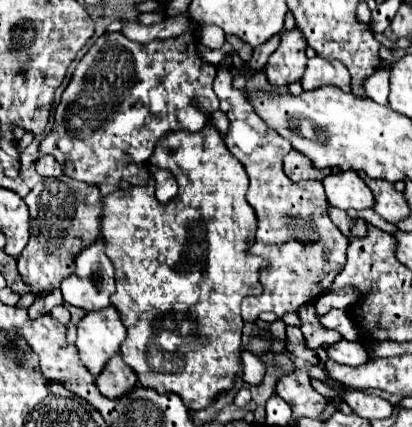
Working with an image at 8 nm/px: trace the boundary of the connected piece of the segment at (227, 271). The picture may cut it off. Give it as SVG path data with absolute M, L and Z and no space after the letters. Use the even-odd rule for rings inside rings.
M205 125L205 129L199 131L199 133L175 131L175 133L165 135L159 141L159 145L155 147L153 165L157 165L161 169L169 169L175 175L175 181L179 185L179 193L177 193L177 197L173 201L169 201L167 205L161 205L157 201L157 197L155 197L153 183L149 183L145 187L119 189L119 191L113 191L111 195L107 195L103 199L103 237L105 237L105 243L107 243L107 257L111 259L111 263L115 267L115 281L117 281L117 291L115 291L115 295L111 295L111 303L117 307L117 311L121 313L121 321L127 327L127 337L125 337L125 341L121 345L123 361L127 365L131 365L131 369L137 373L139 383L143 387L153 387L159 393L167 393L167 391L177 393L183 399L183 403L187 405L187 409L197 411L197 409L207 407L221 391L229 389L231 383L233 383L233 377L235 377L237 367L239 367L239 347L241 347L241 327L243 327L241 301L243 301L245 295L259 295L261 293L259 269L263 269L263 265L267 265L267 263L261 257L253 257L253 255L245 253L247 247L251 245L251 241L255 239L255 225L257 225L255 213L253 213L251 205L247 205L247 199L245 199L245 193L247 193L247 173L245 173L243 165L239 165L239 161L229 153L229 149L225 149L223 137L211 125ZM189 223L191 223L191 243L193 243L193 239L201 237L201 249L203 251L201 251L199 265L187 253L187 249L191 247L189 237L187 237L187 229L189 229L187 225ZM183 259L187 259L187 265L189 265L187 269L181 269Z

